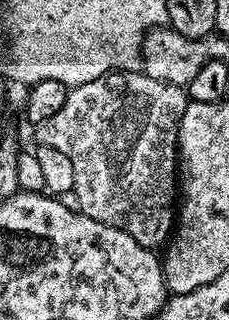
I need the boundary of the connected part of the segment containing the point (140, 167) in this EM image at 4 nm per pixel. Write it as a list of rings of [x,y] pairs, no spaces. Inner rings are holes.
[[[118,70],[116,72],[106,72],[104,76],[95,78],[91,82],[83,82],[69,88],[67,102],[63,102],[63,107],[51,118],[47,118],[47,122],[43,122],[36,129],[38,141],[47,146],[55,146],[55,150],[61,151],[62,154],[67,154],[68,160],[71,161],[71,170],[75,172],[75,182],[73,183],[75,197],[77,196],[75,204],[83,214],[87,214],[107,226],[122,228],[127,234],[131,234],[131,238],[135,238],[135,242],[139,242],[144,248],[157,250],[170,239],[171,233],[175,228],[175,201],[179,196],[177,131],[179,130],[179,122],[183,118],[183,110],[189,105],[189,101],[186,89],[182,85],[164,84],[155,78],[145,75],[144,71],[123,72]]]

